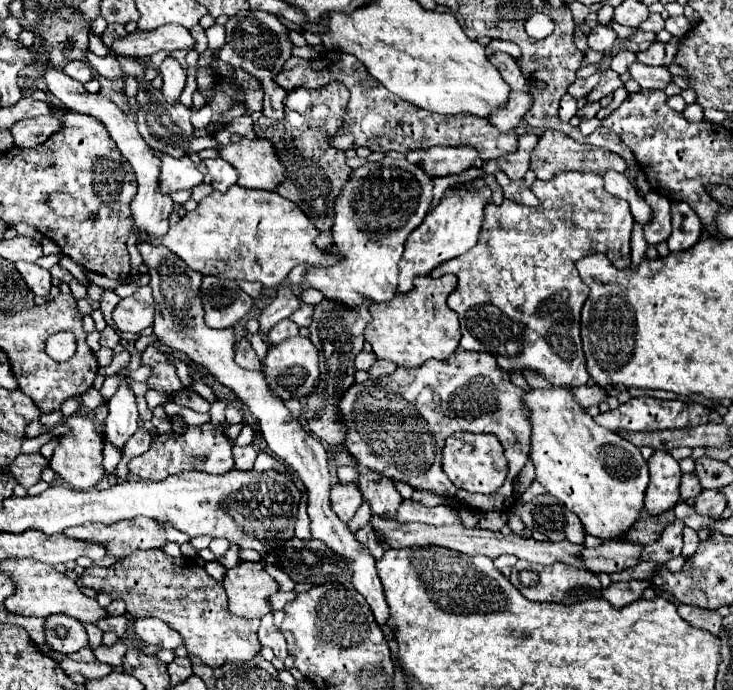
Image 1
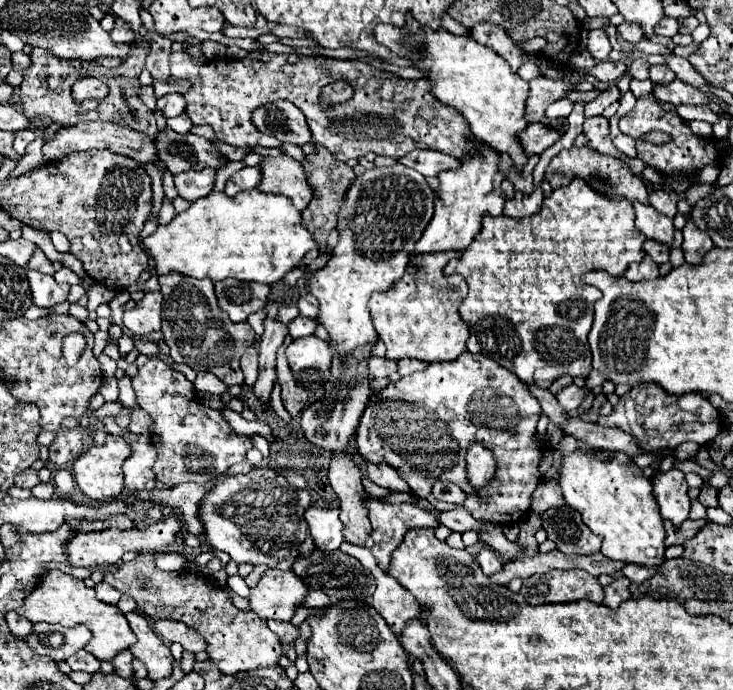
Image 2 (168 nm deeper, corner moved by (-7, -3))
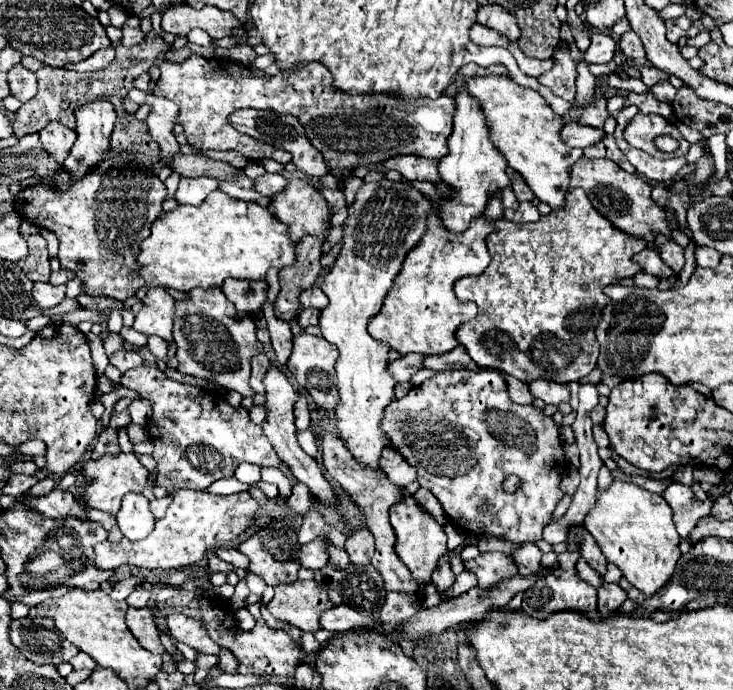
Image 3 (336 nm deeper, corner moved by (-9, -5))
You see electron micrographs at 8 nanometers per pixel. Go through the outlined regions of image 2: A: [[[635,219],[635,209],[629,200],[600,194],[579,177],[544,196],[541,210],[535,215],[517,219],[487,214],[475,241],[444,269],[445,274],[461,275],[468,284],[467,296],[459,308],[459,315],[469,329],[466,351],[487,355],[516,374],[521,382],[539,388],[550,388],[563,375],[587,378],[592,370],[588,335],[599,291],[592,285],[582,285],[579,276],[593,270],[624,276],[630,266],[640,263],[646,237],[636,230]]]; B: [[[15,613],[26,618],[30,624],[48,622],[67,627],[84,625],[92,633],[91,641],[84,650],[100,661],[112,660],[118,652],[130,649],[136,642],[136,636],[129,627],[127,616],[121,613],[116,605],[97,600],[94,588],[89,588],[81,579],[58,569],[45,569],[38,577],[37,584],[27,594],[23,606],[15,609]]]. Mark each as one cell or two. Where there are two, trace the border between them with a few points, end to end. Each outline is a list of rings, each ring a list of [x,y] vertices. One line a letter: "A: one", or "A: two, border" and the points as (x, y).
A: one
B: one

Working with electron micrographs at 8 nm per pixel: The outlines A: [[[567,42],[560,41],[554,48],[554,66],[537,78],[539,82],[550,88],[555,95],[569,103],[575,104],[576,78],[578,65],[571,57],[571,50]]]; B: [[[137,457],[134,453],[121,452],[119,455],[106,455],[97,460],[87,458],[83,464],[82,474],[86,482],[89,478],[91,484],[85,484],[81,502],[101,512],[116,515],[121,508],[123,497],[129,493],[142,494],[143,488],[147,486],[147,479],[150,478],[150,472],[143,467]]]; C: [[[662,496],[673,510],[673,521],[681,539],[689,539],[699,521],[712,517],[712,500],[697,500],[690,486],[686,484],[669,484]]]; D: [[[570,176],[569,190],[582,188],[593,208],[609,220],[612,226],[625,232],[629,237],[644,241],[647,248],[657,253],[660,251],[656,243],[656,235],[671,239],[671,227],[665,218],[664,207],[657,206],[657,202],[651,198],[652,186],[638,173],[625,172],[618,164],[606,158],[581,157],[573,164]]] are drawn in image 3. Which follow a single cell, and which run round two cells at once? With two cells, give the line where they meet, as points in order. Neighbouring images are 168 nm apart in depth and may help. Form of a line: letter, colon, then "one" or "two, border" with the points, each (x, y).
A: one
B: one
C: one
D: one

